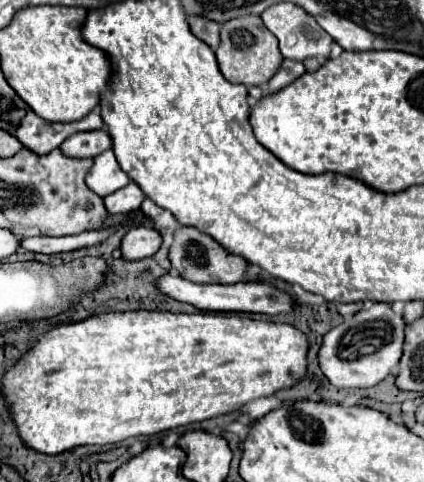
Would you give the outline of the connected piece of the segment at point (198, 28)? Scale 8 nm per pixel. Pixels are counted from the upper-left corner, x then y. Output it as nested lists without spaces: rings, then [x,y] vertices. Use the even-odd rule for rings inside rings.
[[[189,17],[189,25],[195,37],[199,37],[201,41],[205,41],[211,49],[217,49],[219,45],[219,23],[213,23],[211,19],[201,19],[201,17]]]

